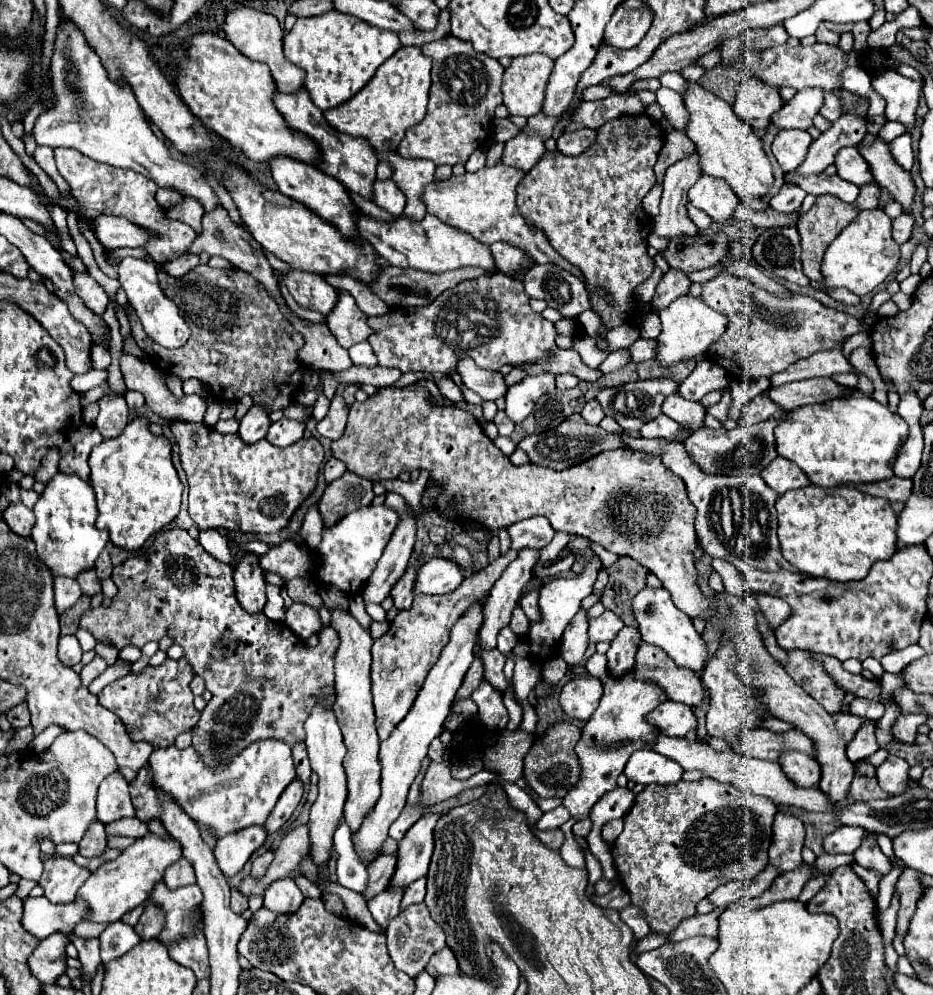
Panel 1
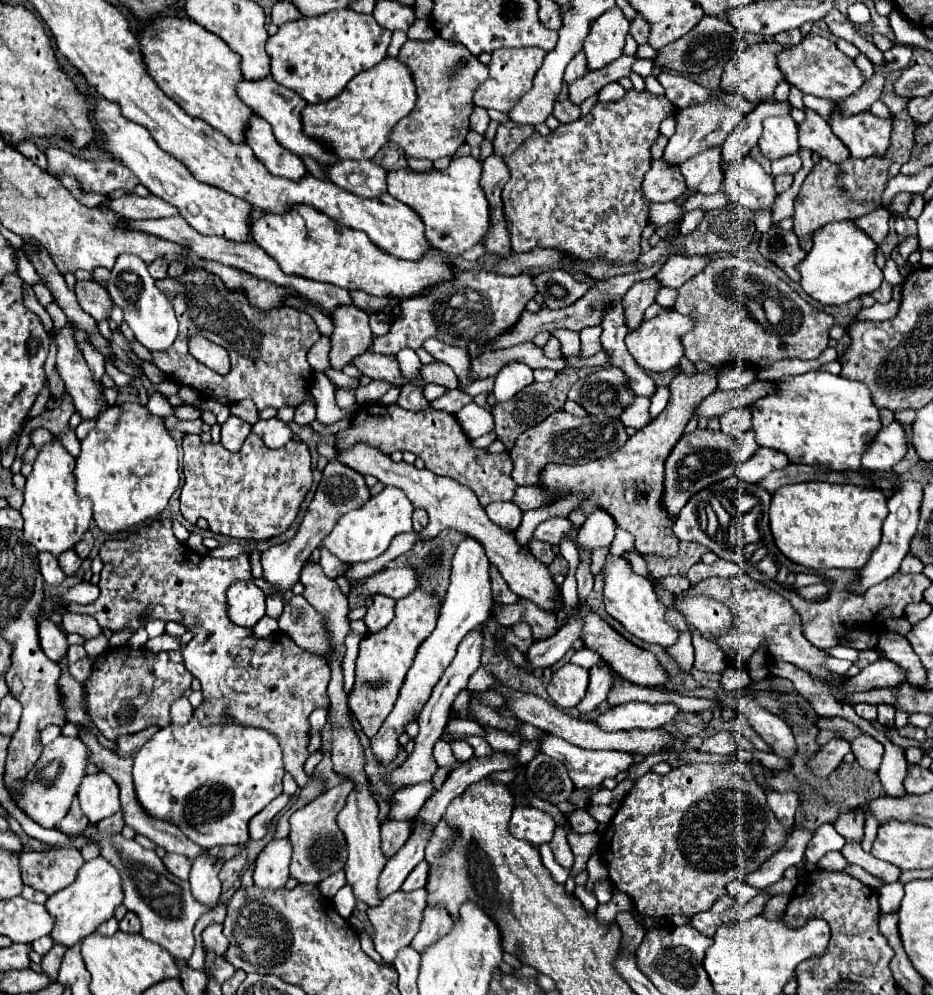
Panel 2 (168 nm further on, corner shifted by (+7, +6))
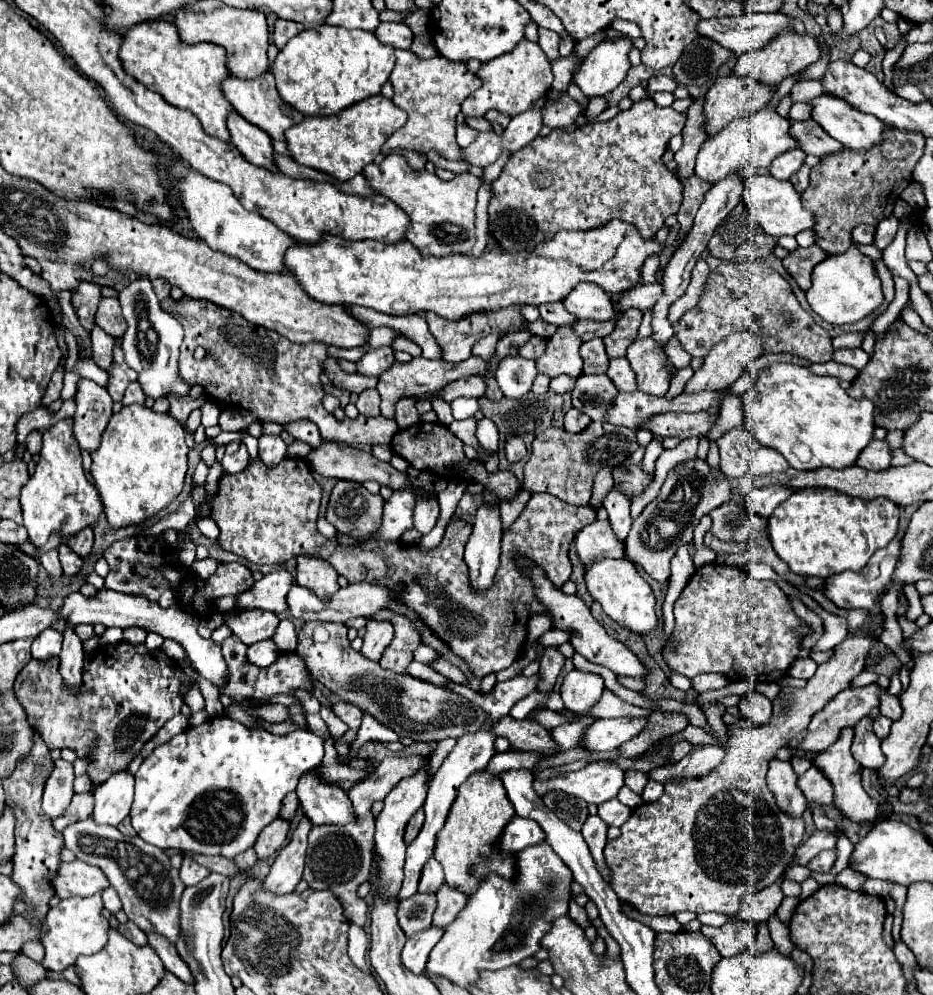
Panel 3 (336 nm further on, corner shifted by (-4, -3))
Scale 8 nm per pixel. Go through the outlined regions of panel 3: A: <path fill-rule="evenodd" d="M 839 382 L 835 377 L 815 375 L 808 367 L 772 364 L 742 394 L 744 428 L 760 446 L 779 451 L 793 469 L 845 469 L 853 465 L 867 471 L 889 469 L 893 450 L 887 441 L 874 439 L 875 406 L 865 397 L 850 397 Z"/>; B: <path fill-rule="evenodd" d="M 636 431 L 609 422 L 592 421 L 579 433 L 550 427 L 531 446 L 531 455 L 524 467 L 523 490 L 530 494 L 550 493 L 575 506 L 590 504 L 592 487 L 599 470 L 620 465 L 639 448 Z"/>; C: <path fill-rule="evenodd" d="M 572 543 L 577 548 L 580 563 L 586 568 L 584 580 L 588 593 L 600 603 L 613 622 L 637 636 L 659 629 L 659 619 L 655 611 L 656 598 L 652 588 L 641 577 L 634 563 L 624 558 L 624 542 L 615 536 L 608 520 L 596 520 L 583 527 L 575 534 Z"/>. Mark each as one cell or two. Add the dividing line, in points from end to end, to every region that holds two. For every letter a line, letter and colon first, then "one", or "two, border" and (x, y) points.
A: two, border (873, 438), (856, 457), (855, 464)
B: one
C: two, border (623, 558), (606, 557), (595, 561), (586, 568)

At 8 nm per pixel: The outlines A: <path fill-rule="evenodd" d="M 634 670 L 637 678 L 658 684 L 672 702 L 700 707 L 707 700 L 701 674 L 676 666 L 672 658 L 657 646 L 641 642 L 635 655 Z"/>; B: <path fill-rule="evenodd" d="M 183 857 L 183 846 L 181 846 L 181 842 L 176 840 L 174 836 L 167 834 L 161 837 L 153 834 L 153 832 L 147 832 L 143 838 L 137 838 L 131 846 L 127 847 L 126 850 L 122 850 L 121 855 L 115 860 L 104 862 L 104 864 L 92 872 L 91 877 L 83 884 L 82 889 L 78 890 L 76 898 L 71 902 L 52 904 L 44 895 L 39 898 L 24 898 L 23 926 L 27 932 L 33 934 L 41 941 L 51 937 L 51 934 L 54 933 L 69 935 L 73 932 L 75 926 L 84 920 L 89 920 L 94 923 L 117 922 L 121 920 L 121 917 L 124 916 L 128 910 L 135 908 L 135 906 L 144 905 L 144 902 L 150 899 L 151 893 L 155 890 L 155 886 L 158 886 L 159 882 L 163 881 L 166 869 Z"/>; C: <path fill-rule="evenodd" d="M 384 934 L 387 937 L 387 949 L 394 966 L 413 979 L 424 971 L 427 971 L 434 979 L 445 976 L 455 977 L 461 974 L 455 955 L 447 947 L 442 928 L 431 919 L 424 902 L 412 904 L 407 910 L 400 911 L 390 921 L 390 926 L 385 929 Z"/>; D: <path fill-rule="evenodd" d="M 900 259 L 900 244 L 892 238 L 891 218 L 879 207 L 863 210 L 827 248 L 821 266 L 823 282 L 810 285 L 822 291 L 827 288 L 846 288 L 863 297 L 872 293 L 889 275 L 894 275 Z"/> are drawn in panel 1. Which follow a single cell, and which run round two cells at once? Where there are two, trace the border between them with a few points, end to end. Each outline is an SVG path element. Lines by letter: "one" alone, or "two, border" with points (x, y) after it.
A: one
B: two, border (76, 897), (81, 896), (85, 900), (89, 909), (88, 919)
C: two, border (446, 947), (443, 947), (426, 963), (425, 970)
D: one

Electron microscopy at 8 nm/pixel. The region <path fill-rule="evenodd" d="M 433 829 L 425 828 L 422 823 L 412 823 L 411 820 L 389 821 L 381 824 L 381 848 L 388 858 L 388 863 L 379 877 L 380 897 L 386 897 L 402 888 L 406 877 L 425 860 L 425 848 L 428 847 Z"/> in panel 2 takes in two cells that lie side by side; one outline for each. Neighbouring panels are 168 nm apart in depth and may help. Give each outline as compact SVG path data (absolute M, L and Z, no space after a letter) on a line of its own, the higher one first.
M411 820L389 821L381 824L381 848L387 858L390 858L404 846L414 823Z
M415 823L408 841L396 852L396 854L388 858L388 863L384 871L379 877L379 894L380 897L386 897L397 892L402 888L402 884L406 881L406 877L416 868L416 865L425 860L425 848L428 847L429 840L433 834L433 829L425 828L422 823Z

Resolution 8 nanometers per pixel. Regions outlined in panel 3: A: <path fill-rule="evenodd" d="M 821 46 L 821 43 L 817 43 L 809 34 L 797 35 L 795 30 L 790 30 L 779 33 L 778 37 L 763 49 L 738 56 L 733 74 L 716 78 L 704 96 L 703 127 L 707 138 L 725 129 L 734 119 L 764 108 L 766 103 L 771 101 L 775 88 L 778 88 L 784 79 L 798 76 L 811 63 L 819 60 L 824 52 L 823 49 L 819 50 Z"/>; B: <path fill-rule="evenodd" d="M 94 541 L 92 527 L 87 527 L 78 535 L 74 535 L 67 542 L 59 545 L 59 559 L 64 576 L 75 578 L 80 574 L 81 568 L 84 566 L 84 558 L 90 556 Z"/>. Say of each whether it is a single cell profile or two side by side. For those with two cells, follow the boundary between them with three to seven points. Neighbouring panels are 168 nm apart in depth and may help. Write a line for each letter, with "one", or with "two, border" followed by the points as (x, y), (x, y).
A: two, border (733, 74), (748, 76), (774, 88)
B: two, border (66, 542), (74, 552), (83, 558)

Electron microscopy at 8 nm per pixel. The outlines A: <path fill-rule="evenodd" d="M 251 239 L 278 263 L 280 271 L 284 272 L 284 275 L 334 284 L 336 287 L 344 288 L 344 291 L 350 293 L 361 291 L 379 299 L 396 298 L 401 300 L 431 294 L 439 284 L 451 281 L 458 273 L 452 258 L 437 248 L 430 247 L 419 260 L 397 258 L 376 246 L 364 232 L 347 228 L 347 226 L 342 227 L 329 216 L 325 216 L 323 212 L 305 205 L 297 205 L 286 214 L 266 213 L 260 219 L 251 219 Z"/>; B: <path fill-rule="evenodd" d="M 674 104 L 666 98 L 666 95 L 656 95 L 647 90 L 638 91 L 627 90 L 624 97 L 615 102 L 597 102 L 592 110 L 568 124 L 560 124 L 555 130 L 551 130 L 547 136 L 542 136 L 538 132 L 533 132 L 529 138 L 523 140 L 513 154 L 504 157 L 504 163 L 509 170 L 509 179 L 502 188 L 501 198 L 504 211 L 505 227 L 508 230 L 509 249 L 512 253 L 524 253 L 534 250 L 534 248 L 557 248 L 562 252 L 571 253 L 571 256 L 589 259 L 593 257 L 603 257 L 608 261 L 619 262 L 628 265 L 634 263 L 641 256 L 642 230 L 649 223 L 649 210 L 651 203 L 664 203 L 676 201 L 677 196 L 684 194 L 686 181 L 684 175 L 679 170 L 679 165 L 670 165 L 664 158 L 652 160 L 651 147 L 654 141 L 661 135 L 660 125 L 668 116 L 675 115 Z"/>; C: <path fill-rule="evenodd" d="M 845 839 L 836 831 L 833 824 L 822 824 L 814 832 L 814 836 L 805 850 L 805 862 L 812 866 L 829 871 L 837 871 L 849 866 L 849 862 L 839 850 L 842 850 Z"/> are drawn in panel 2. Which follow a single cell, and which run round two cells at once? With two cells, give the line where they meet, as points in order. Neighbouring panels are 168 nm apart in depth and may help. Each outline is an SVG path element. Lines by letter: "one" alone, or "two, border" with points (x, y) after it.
A: one
B: two, border (652, 160), (641, 181), (643, 195), (650, 203)
C: two, border (838, 851), (829, 851), (816, 866)

